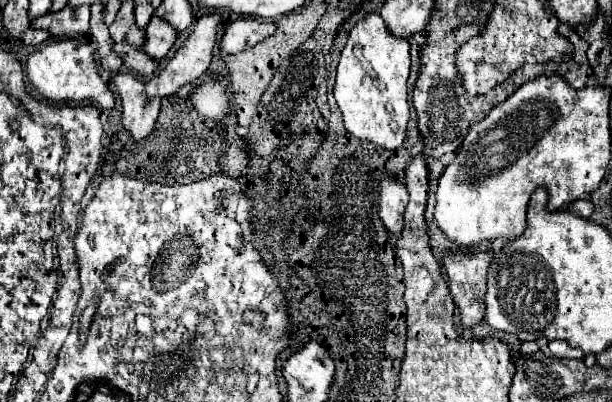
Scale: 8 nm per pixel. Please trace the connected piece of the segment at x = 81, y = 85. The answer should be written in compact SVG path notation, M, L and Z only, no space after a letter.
M72 40L48 44L28 58L26 74L28 74L32 88L50 102L56 102L56 104L92 102L92 104L106 108L106 110L114 108L114 94L102 82L98 68L94 64L94 48L88 44L78 44Z

